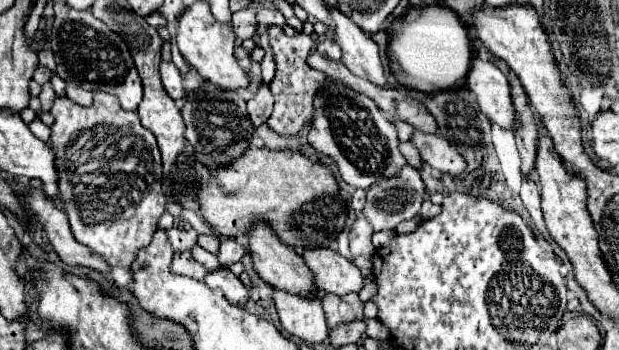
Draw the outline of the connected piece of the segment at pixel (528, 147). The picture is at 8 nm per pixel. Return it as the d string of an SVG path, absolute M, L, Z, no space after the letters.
M497 63L505 73L509 87L511 87L511 99L513 99L513 107L515 107L515 115L517 115L517 131L515 131L515 141L519 147L519 155L521 155L521 171L523 175L527 175L533 165L535 165L535 153L537 153L537 125L535 125L535 113L533 109L527 105L527 93L521 85L521 81L517 79L517 75L505 67L503 63Z

